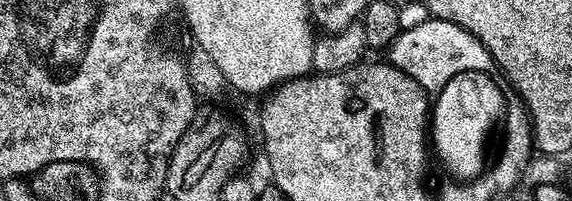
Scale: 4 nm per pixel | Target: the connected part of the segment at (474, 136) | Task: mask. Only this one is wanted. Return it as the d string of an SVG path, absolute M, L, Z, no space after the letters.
M463 71L450 79L435 95L430 110L430 138L443 166L453 179L468 182L477 179L485 169L484 146L492 126L506 110L503 96L491 73Z

